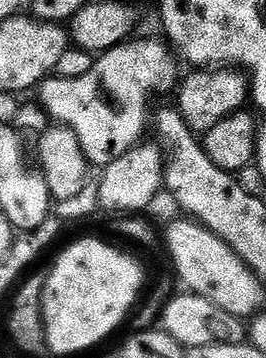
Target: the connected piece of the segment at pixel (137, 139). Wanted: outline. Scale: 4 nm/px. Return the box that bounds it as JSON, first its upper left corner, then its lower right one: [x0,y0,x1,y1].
[38,39,180,166]

